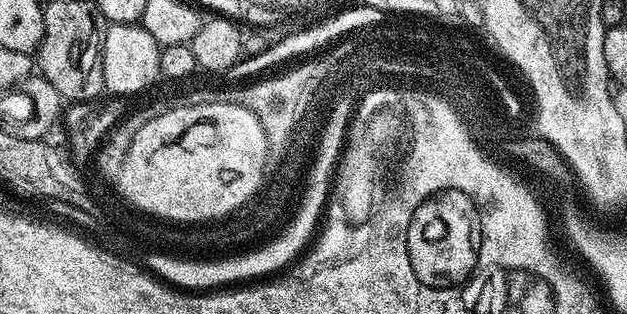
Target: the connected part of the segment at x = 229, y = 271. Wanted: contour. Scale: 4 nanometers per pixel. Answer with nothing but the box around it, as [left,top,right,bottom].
[153,218,314,292]

